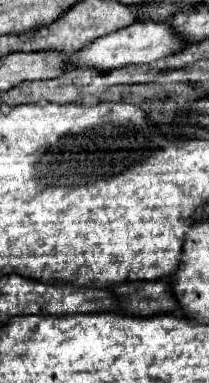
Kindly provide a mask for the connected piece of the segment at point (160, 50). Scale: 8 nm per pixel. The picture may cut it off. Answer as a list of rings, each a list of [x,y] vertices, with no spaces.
[[[144,21],[144,23],[132,23],[130,27],[124,27],[116,33],[108,33],[104,37],[98,37],[96,41],[84,45],[80,51],[72,53],[68,57],[68,65],[72,65],[74,69],[78,67],[94,67],[102,73],[112,71],[112,69],[120,69],[126,65],[138,65],[138,63],[154,63],[170,53],[176,53],[180,49],[184,49],[186,45],[174,35],[174,31],[170,29],[170,23],[154,23],[154,21]]]

